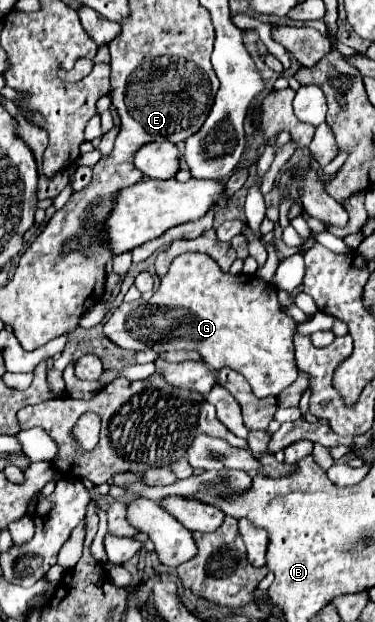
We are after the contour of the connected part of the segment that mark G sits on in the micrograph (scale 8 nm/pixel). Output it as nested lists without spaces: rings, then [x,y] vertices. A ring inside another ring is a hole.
[[[183,253],[173,259],[169,273],[161,279],[157,293],[147,301],[133,301],[121,303],[109,317],[103,327],[103,335],[121,349],[143,351],[153,349],[157,353],[173,351],[173,349],[187,349],[197,351],[207,365],[213,369],[231,367],[239,371],[257,397],[279,395],[285,387],[289,387],[299,369],[295,365],[295,347],[293,347],[293,333],[295,323],[289,315],[285,315],[279,307],[277,291],[273,285],[261,281],[255,275],[231,275],[221,273],[219,265],[203,255],[203,253]]]

